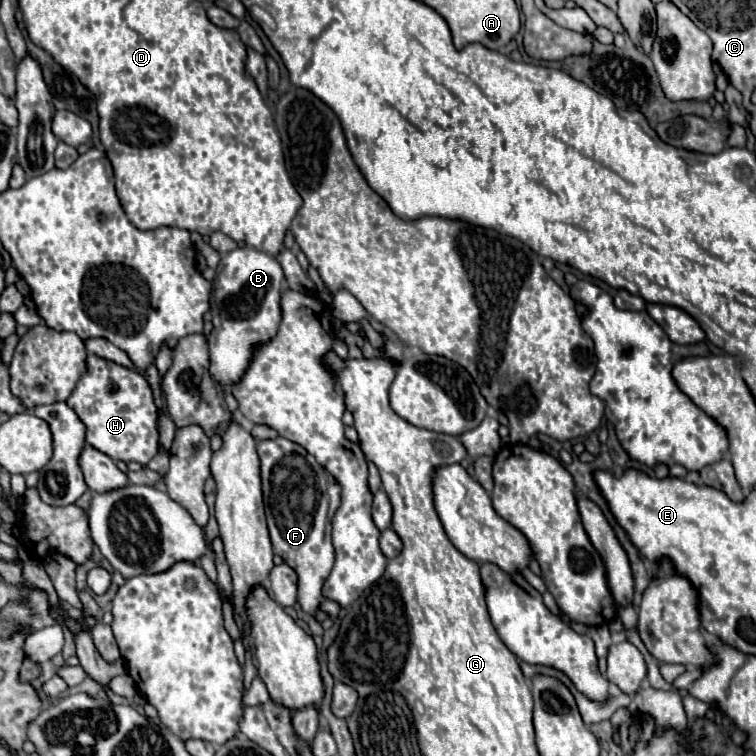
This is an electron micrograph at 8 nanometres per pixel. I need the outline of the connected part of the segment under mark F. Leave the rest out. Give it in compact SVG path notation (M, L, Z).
M281 436L257 442L257 454L261 460L263 500L273 550L299 576L301 610L315 616L325 600L325 596L321 596L321 584L325 584L325 576L329 576L329 568L333 568L331 522L341 506L341 486L305 448Z

